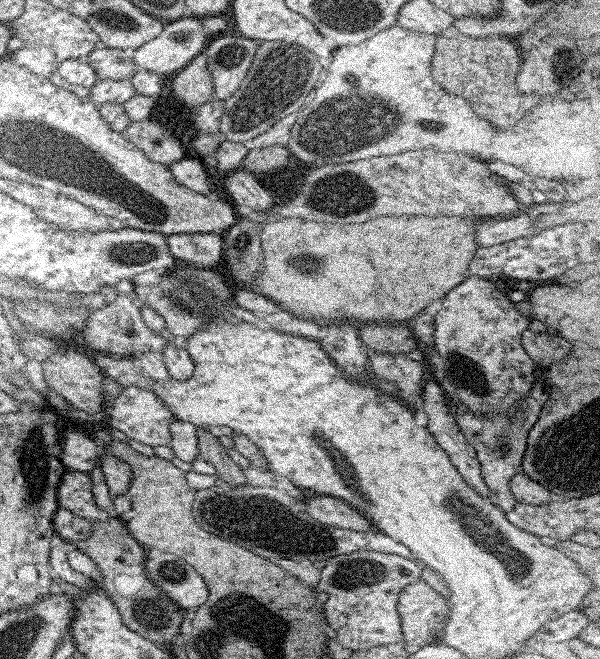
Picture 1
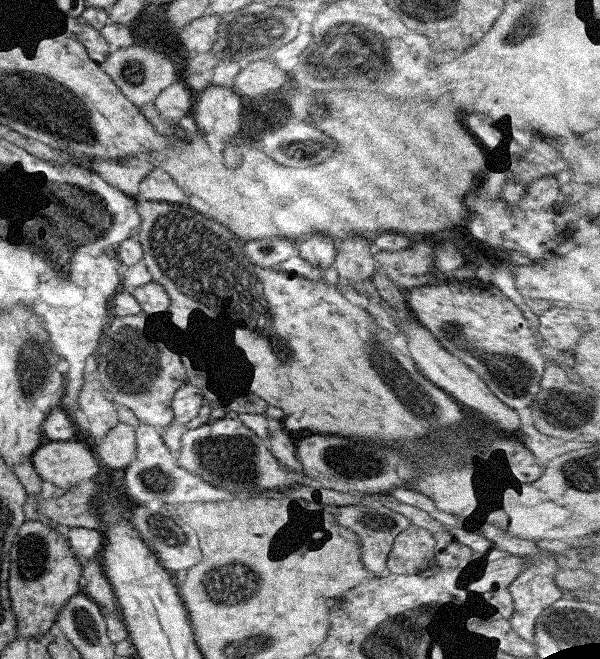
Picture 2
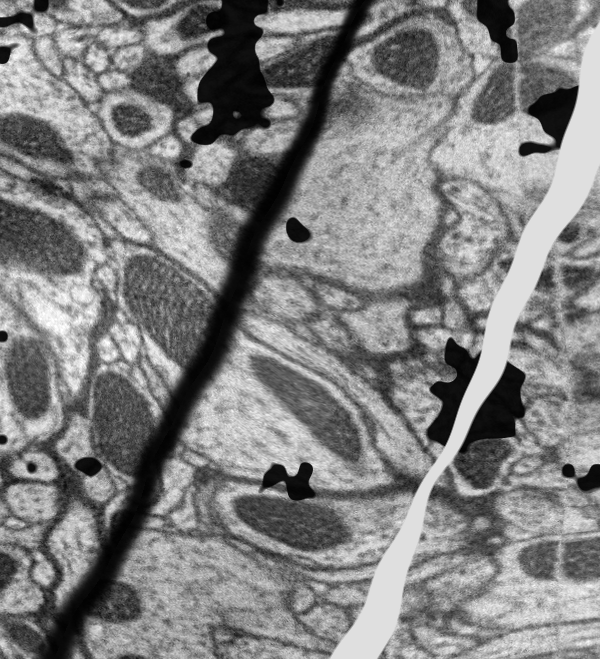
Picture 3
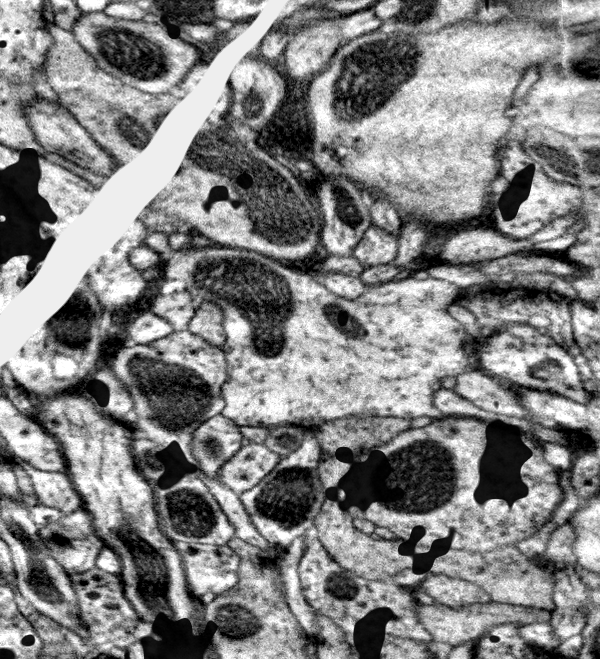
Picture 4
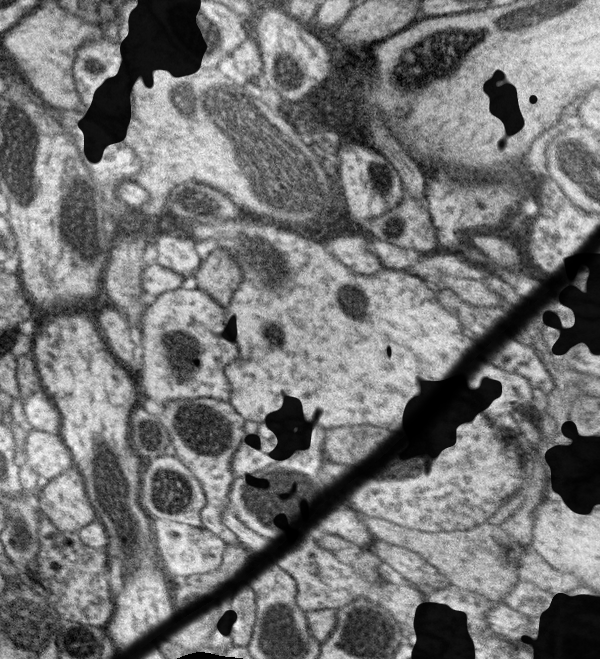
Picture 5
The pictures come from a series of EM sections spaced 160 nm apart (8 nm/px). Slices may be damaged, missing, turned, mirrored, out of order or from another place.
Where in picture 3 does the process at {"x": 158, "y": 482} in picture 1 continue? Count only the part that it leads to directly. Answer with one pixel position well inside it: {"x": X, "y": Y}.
{"x": 155, "y": 587}

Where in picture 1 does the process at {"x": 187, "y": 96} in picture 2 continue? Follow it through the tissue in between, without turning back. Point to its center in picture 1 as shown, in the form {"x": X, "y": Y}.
{"x": 190, "y": 171}

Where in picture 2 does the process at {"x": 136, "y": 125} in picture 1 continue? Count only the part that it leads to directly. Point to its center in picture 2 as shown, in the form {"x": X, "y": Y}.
{"x": 140, "y": 72}

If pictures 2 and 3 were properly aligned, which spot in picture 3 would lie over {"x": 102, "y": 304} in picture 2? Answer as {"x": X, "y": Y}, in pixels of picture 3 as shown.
{"x": 86, "y": 348}

